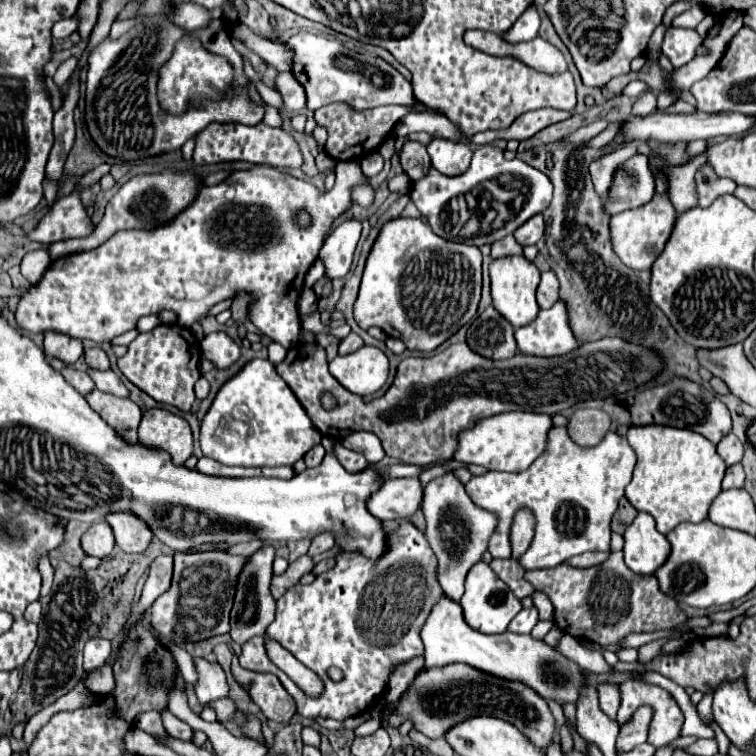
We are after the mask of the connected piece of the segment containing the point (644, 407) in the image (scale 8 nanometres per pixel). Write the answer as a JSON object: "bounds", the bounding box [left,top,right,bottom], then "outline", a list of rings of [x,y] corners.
{"bounds":[630,379,732,443],"outline":[[[674,379],[660,387],[646,387],[636,395],[634,405],[630,407],[632,425],[670,425],[678,429],[690,429],[712,443],[718,443],[732,429],[732,419],[728,417],[726,405],[708,389],[688,379]]]}

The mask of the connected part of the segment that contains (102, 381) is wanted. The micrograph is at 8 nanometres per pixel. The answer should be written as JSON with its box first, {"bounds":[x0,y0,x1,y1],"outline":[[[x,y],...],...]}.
{"bounds":[86,367,128,397],"outline":[[[88,367],[86,373],[92,377],[96,389],[100,389],[100,391],[104,391],[104,393],[112,393],[112,395],[116,395],[116,397],[128,397],[126,385],[122,383],[122,379],[120,379],[112,369],[108,369],[108,371],[98,371],[98,369],[90,369],[90,367]]]}

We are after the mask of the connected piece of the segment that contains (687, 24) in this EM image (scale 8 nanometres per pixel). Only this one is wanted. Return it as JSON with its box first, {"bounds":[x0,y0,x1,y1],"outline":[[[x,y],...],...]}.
{"bounds":[672,6,706,28],"outline":[[[694,6],[691,9],[685,11],[684,13],[675,17],[672,21],[672,25],[675,27],[682,28],[696,28],[696,26],[703,20],[706,16],[706,12],[701,7]]]}

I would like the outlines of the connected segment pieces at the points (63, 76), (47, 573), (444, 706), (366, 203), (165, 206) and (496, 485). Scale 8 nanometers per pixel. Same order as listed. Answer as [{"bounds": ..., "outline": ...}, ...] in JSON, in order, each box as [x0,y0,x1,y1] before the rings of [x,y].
[{"bounds":[54,59,76,89],"outline":[[[68,59],[68,61],[64,61],[64,63],[58,67],[58,71],[56,71],[56,75],[54,75],[54,83],[56,83],[58,89],[70,79],[70,73],[72,73],[74,69],[76,69],[76,59]]]},{"bounds":[38,557,54,595],"outline":[[[48,557],[40,559],[38,569],[40,569],[40,575],[42,575],[42,595],[46,595],[50,591],[50,587],[52,587],[52,577],[54,577],[54,569],[52,569]]]},{"bounds":[390,663,556,751],"outline":[[[464,663],[420,671],[408,689],[412,689],[412,693],[408,693],[408,705],[404,705],[400,713],[392,713],[390,725],[400,725],[406,719],[412,719],[414,729],[418,729],[430,739],[444,737],[444,733],[452,725],[456,725],[456,721],[464,721],[474,715],[492,715],[510,721],[514,727],[518,727],[520,733],[524,733],[524,737],[532,745],[542,751],[550,747],[556,733],[556,721],[552,711],[548,709],[548,703],[542,697],[536,697],[532,689],[524,689],[524,685],[488,677],[486,673],[480,673],[478,669],[472,669]]]},{"bounds":[352,185,374,209],"outline":[[[370,185],[354,187],[352,199],[354,199],[354,203],[358,203],[360,207],[366,207],[366,209],[368,209],[368,207],[372,207],[372,203],[374,203],[374,191],[372,191]]]},{"bounds":[50,171,200,259],"outline":[[[162,171],[158,175],[140,175],[130,179],[120,187],[120,191],[112,197],[112,201],[106,205],[102,221],[94,227],[94,231],[88,237],[80,239],[66,239],[66,241],[56,241],[50,245],[50,255],[52,259],[68,255],[68,253],[80,253],[80,251],[90,251],[108,241],[116,231],[120,229],[154,229],[156,225],[164,225],[170,221],[176,213],[184,211],[190,203],[192,197],[196,197],[200,189],[200,179],[192,173],[172,173],[172,171]]]},{"bounds":[464,427,636,569],"outline":[[[552,427],[548,431],[546,451],[526,471],[520,471],[520,473],[488,471],[484,475],[472,477],[464,485],[464,489],[466,489],[468,497],[474,501],[474,505],[478,505],[480,509],[486,509],[498,517],[498,525],[488,541],[488,551],[492,553],[492,557],[500,557],[500,559],[512,557],[510,541],[508,541],[510,521],[520,507],[532,509],[534,517],[536,517],[536,535],[534,535],[534,541],[528,547],[528,551],[524,555],[520,555],[518,563],[524,569],[544,569],[544,567],[556,567],[556,565],[568,561],[572,557],[572,549],[576,549],[576,553],[610,551],[610,521],[618,507],[618,501],[624,497],[624,487],[628,485],[628,481],[632,477],[634,465],[636,465],[634,449],[628,445],[626,437],[620,437],[614,431],[608,433],[608,437],[604,437],[604,441],[600,445],[596,445],[596,449],[580,449],[580,445],[572,445],[572,441],[568,441],[568,431],[564,427]]]}]

